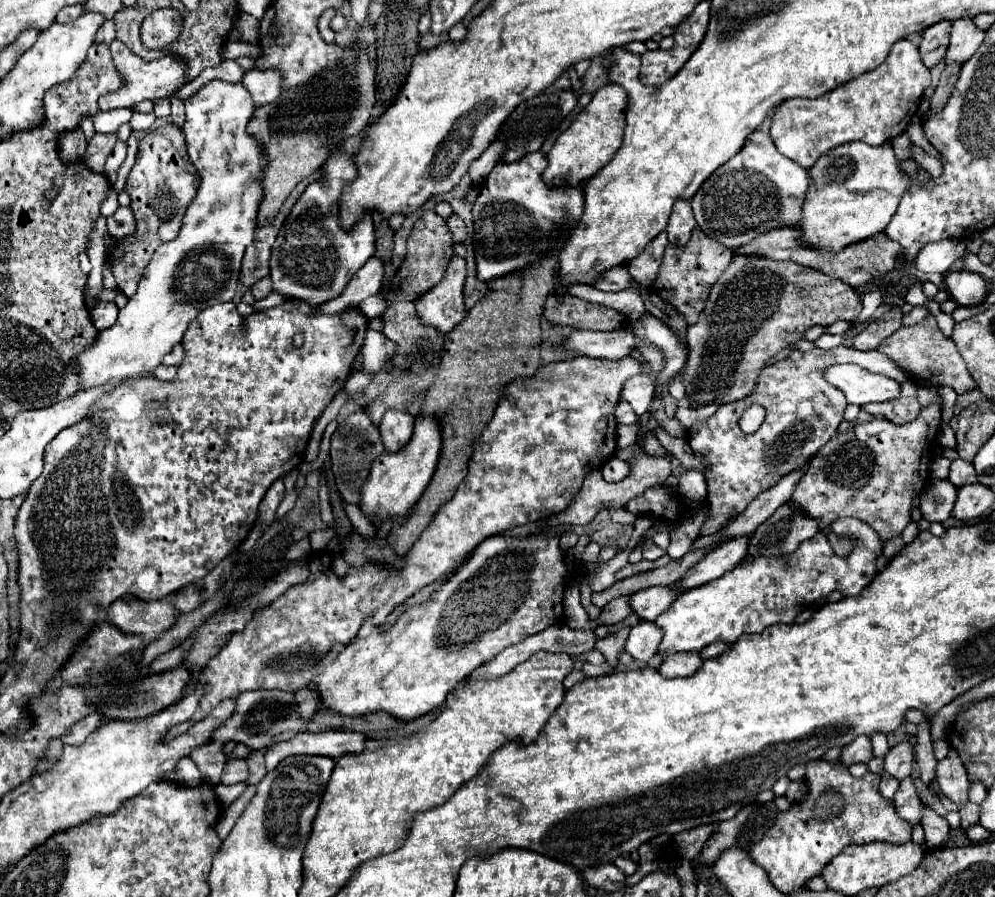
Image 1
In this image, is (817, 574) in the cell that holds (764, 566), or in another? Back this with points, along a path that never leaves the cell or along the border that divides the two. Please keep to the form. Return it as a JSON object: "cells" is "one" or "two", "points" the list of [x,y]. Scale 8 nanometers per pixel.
{"cells":"one","points":[[769,571],[797,573]]}

